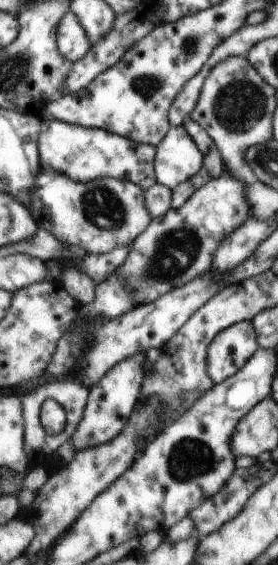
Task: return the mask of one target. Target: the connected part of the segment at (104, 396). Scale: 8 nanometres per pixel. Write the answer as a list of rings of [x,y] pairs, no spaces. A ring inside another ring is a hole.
[[[137,353],[135,357],[115,365],[111,371],[107,371],[103,375],[103,379],[99,379],[93,385],[91,397],[88,398],[88,405],[84,411],[84,419],[71,439],[75,452],[103,445],[125,429],[129,415],[135,409],[135,401],[139,397],[139,387],[141,387],[141,377],[143,377],[143,373],[141,373],[143,359],[145,359],[143,353]]]

